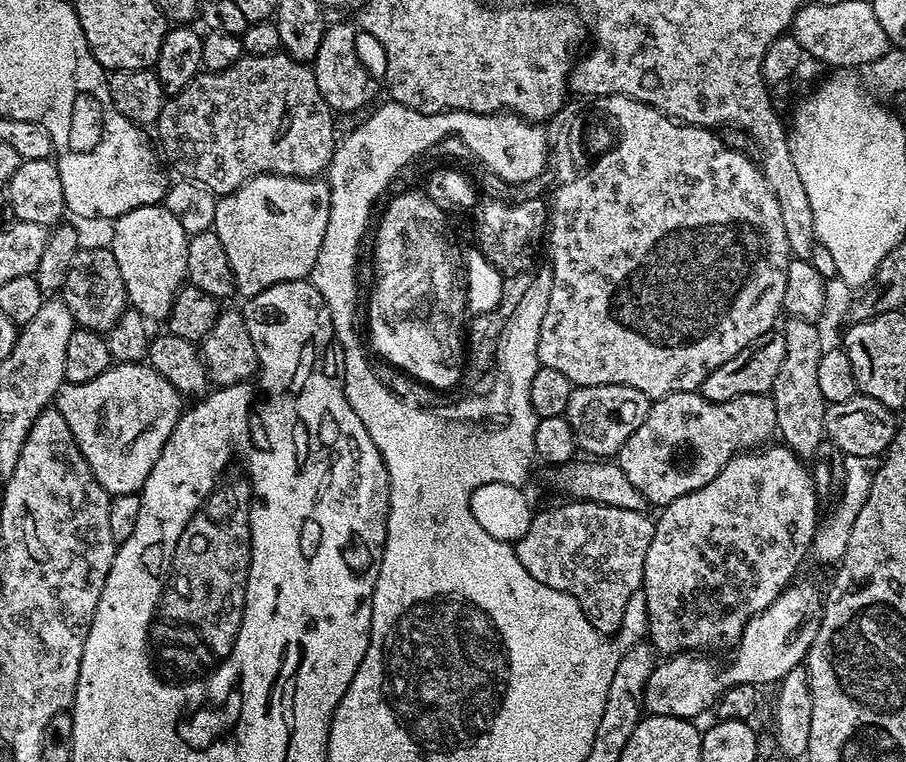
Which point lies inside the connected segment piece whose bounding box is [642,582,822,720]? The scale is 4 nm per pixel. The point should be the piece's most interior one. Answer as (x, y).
(777, 640)

